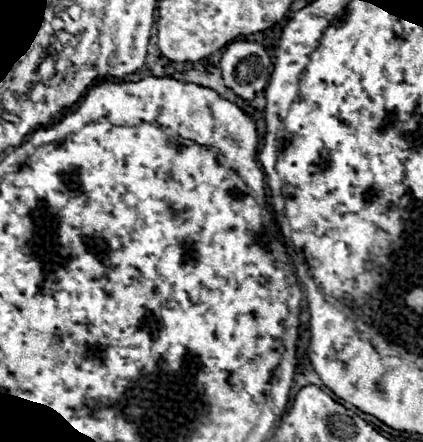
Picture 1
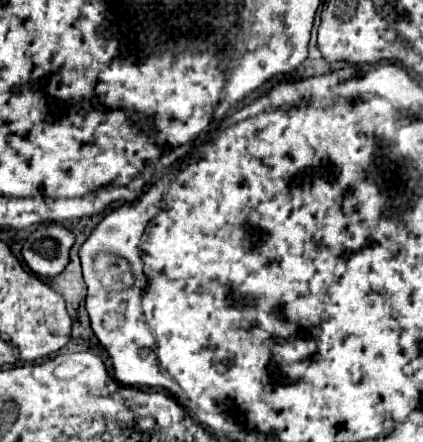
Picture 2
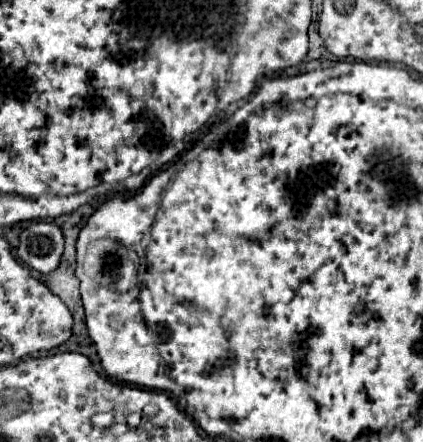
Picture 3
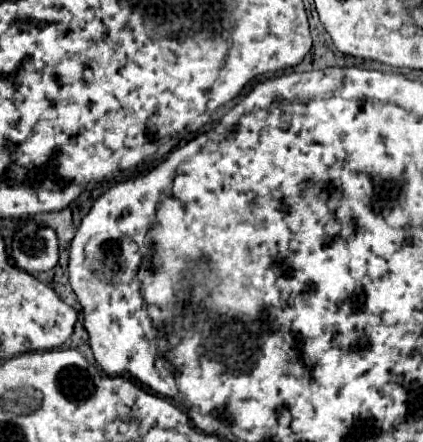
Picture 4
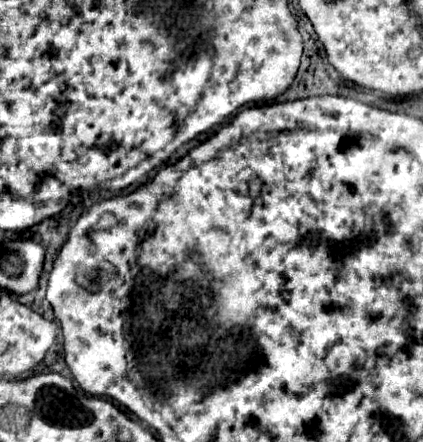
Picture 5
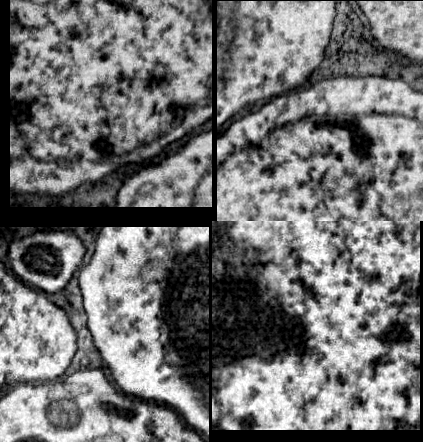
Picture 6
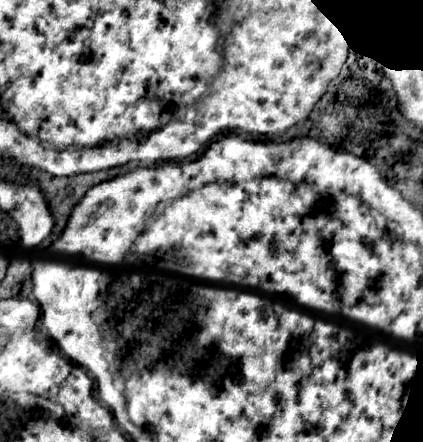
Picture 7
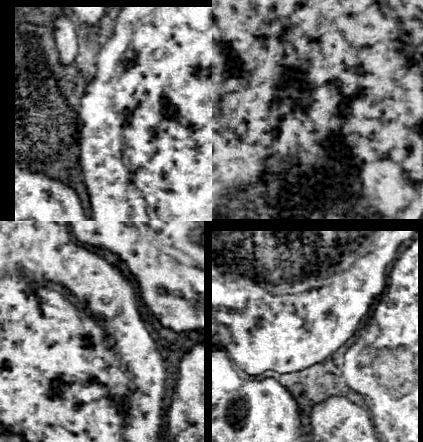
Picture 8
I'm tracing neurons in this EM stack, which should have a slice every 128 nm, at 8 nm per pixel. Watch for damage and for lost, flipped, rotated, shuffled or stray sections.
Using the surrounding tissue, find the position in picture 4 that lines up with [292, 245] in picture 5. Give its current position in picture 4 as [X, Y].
[308, 216]

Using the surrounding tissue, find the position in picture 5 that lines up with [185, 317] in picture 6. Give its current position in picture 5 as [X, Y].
[150, 327]

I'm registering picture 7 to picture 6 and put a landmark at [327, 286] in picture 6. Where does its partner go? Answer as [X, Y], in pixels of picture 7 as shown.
[262, 318]

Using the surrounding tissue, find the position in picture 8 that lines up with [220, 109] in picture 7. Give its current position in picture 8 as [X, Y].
[57, 237]

